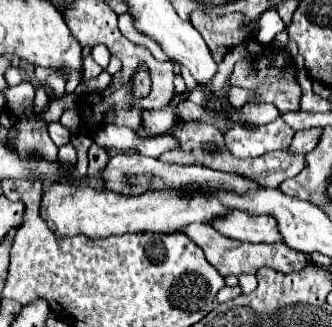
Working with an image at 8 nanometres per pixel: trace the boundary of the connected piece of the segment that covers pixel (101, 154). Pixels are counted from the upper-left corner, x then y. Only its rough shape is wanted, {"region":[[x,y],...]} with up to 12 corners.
{"region":[[91,144],[89,178],[99,178],[99,170],[107,164],[109,156],[105,148]]}

